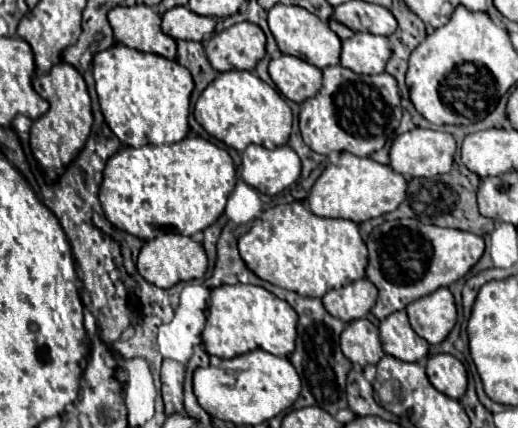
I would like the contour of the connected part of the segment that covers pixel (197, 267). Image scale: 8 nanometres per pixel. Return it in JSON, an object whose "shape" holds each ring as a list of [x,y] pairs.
{"shape":[[[161,234],[161,236],[145,242],[145,246],[141,248],[141,254],[137,258],[137,270],[147,282],[151,282],[159,288],[171,288],[177,282],[203,278],[203,274],[207,272],[207,254],[205,254],[203,246],[189,236]]]}

